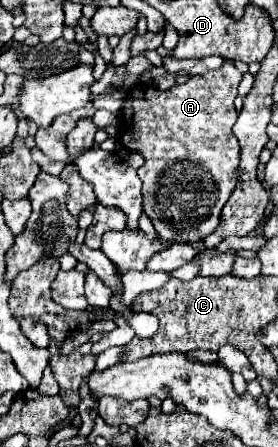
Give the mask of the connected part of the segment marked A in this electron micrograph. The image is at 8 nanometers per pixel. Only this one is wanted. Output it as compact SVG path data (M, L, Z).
M223 62L219 70L193 76L165 92L153 84L137 84L125 94L119 118L121 144L129 152L139 152L145 158L145 164L137 170L143 182L143 214L153 222L157 236L163 242L199 242L219 226L221 210L237 186L239 176L237 138L233 136L231 128L239 116L233 100L237 98L241 78L243 74L235 68L233 62Z

